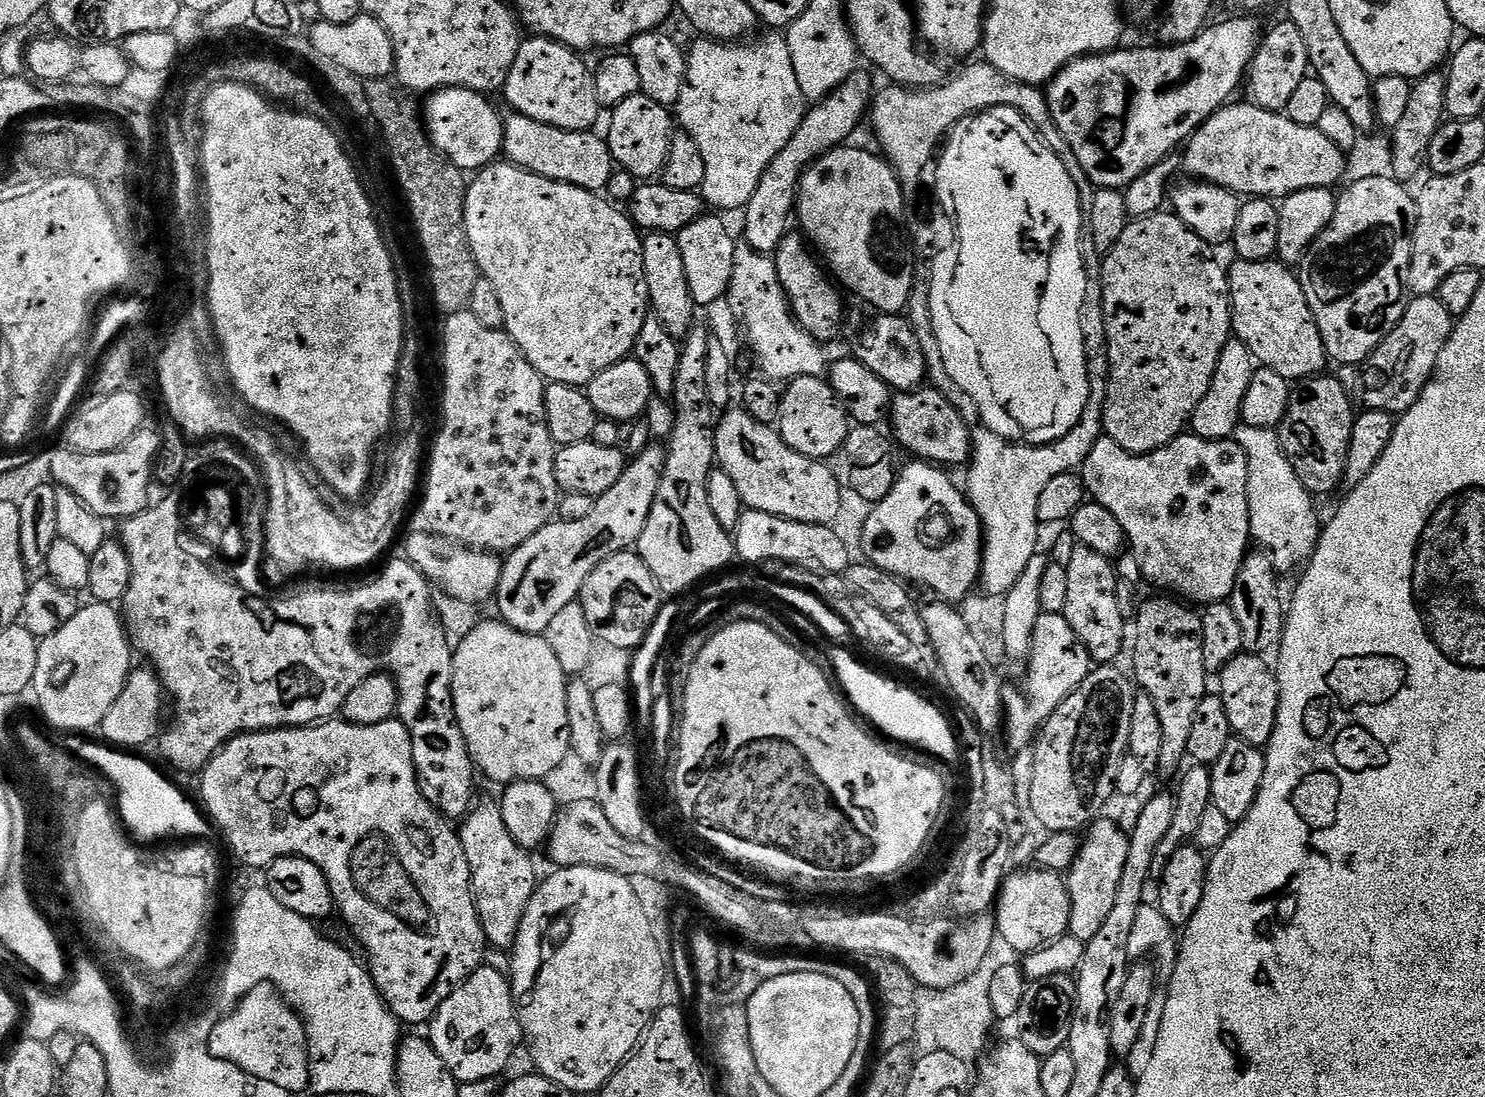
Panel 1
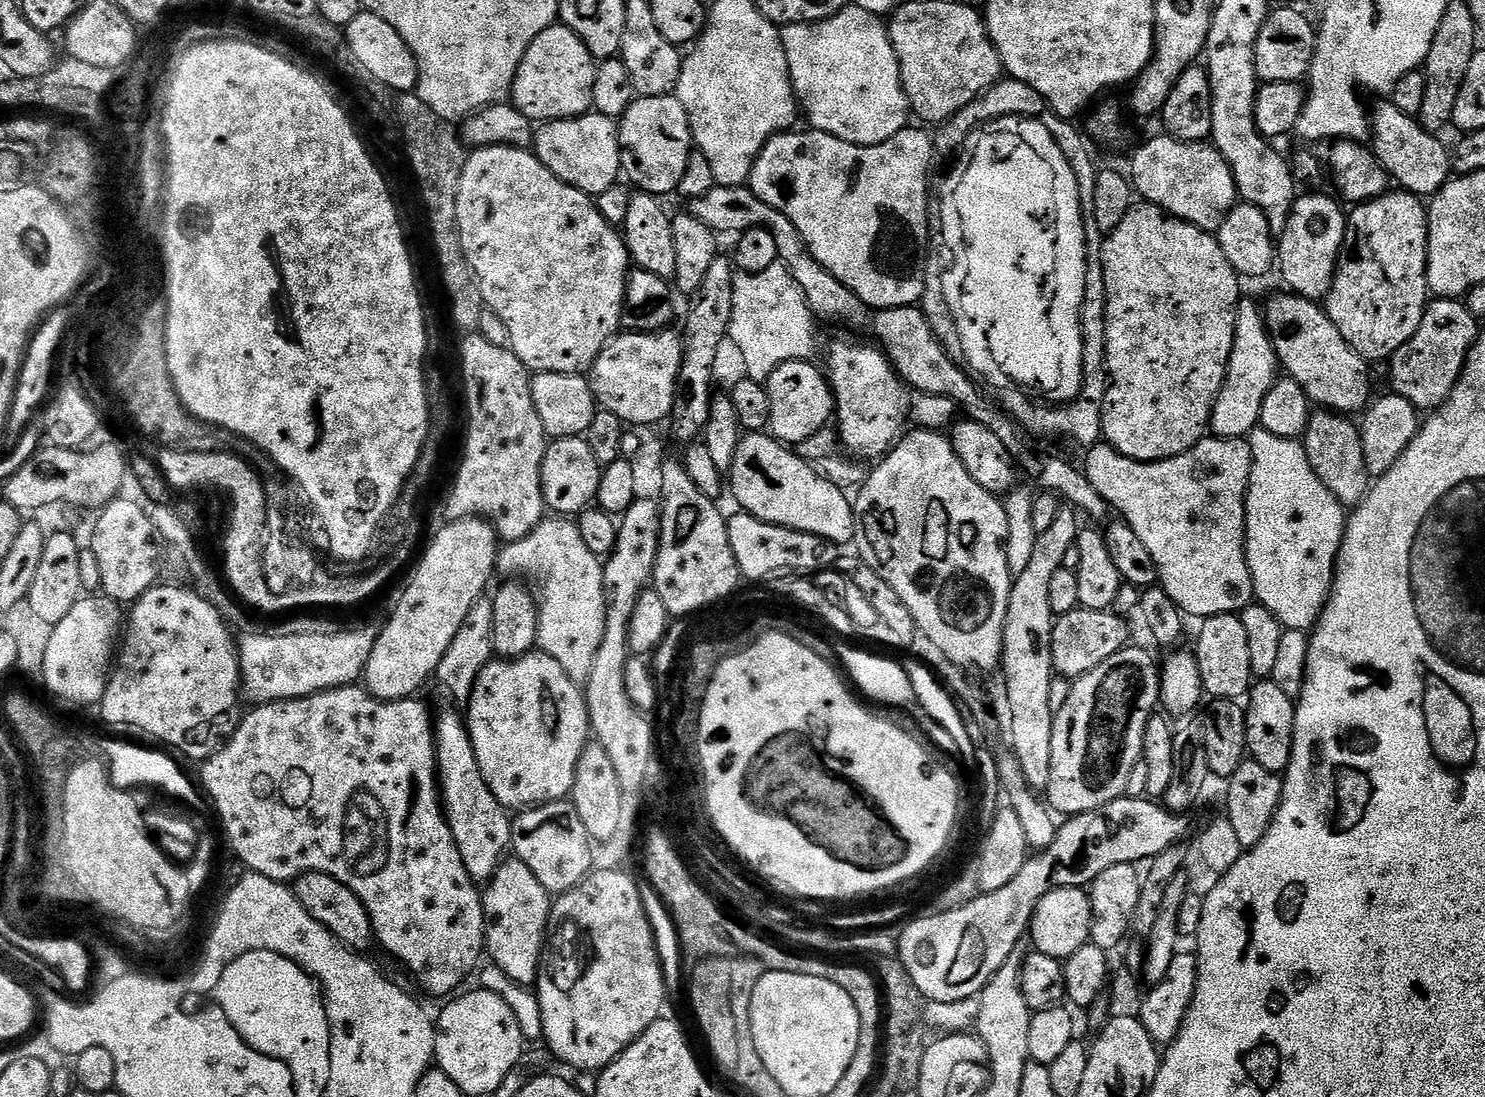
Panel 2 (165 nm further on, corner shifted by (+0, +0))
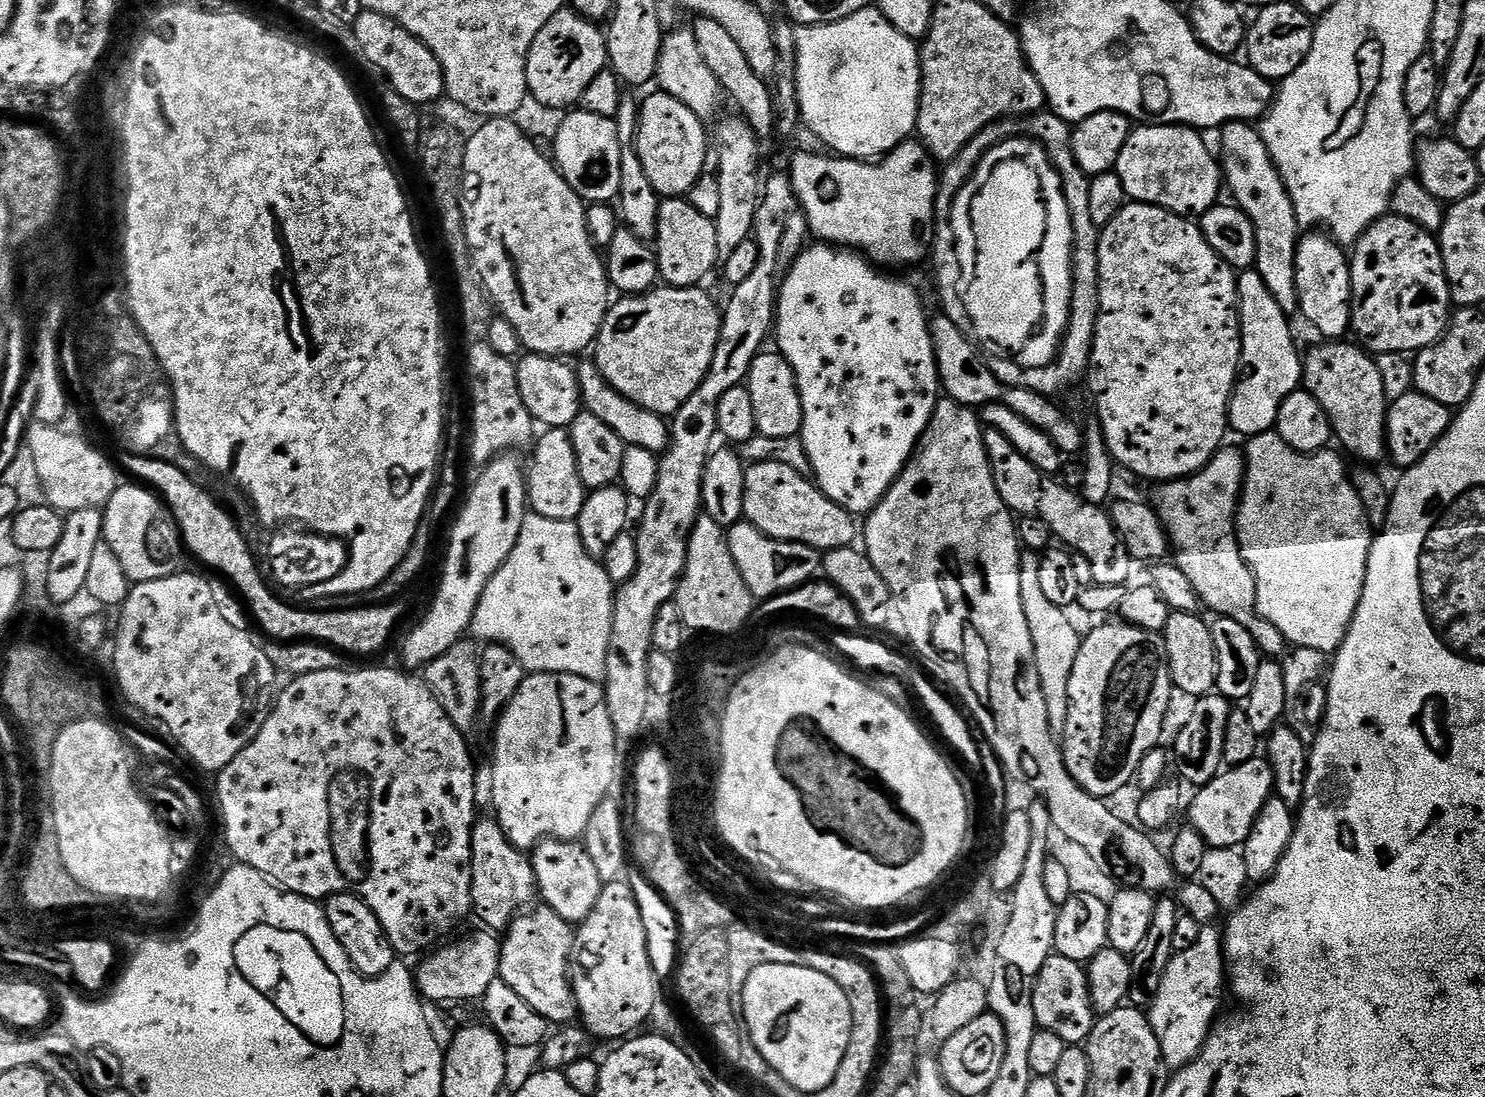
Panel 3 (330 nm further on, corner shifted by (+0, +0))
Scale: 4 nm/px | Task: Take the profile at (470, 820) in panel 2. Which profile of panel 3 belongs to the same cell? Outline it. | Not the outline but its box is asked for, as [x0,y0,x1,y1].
[470,818,537,933]

